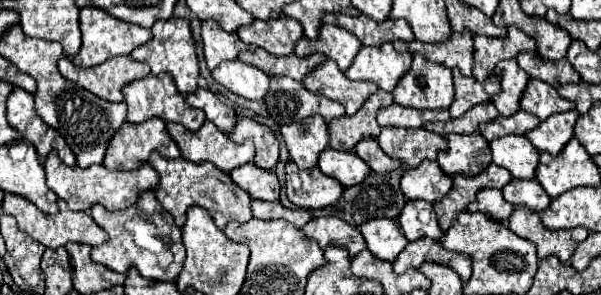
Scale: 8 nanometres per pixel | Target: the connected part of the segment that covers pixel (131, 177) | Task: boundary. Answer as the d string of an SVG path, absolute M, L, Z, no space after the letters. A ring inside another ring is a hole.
M52 151L44 159L44 171L46 171L46 183L48 187L68 203L72 211L88 211L94 203L104 205L108 211L124 209L138 201L138 193L142 191L154 191L154 185L158 185L158 173L150 163L140 165L134 171L110 171L104 165L90 165L88 169L80 167L68 167L60 161L58 153Z

